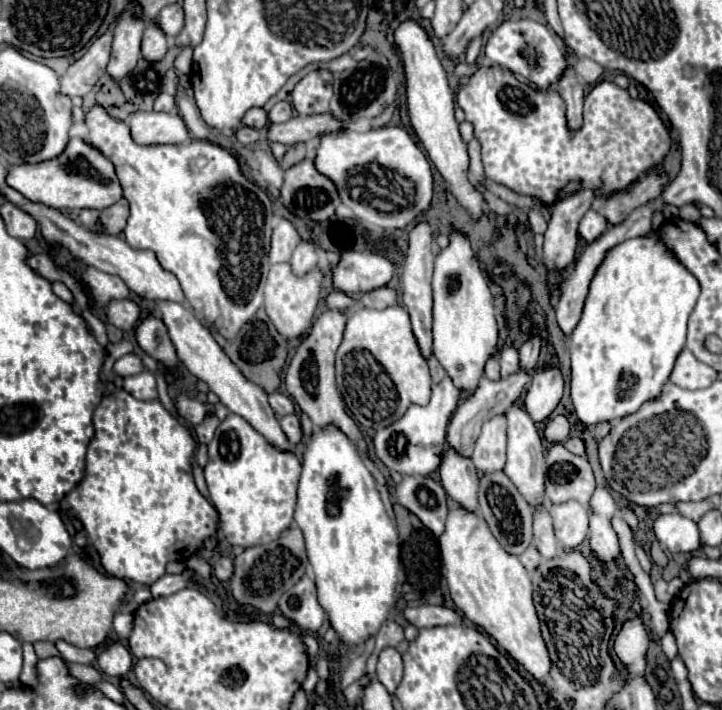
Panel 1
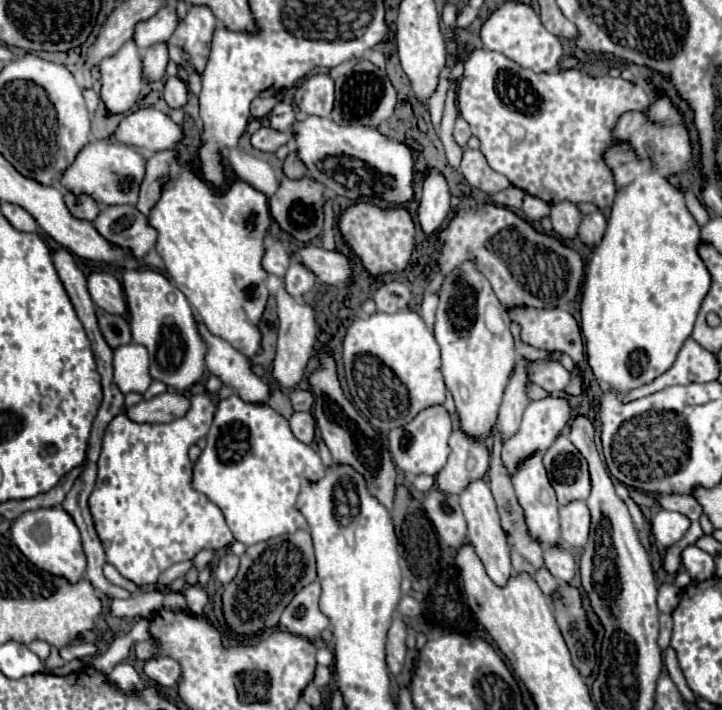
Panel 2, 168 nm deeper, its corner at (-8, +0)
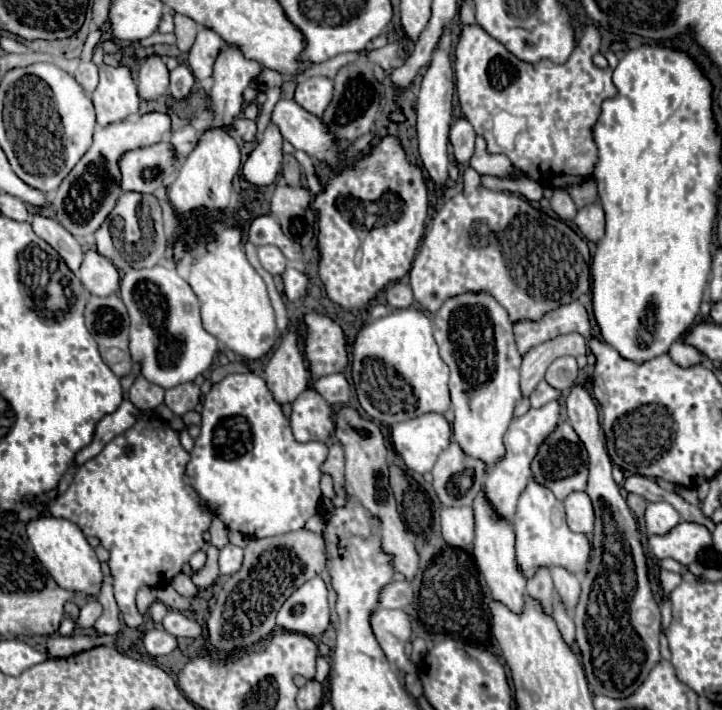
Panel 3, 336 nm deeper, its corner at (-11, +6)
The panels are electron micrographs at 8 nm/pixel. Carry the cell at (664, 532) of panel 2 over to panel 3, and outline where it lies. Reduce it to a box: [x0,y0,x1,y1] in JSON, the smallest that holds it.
[645,503,681,535]

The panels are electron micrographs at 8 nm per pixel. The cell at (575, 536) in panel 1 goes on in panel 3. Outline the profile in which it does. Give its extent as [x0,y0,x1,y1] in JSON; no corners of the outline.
[565,493,595,533]

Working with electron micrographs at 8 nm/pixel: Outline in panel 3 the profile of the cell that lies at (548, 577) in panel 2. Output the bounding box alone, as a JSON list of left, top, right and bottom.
[553,603,575,647]

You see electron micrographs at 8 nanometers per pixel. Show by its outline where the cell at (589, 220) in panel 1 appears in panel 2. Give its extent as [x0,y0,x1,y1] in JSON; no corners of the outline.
[578,211,606,247]

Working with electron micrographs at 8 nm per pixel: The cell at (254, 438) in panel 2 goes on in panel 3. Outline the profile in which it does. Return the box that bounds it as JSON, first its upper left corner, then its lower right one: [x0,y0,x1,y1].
[185,371,329,539]

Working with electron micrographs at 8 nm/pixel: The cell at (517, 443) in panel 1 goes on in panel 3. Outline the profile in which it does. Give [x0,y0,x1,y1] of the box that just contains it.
[513,479,591,577]

